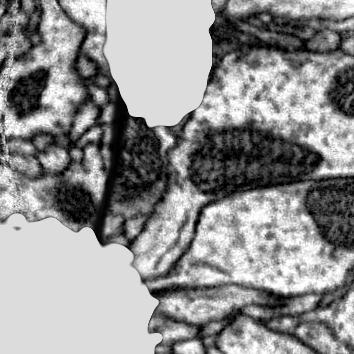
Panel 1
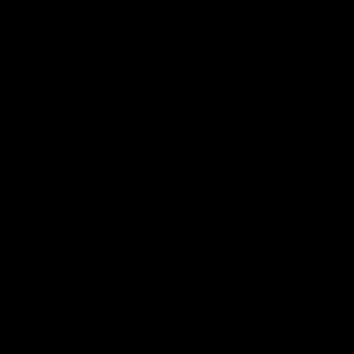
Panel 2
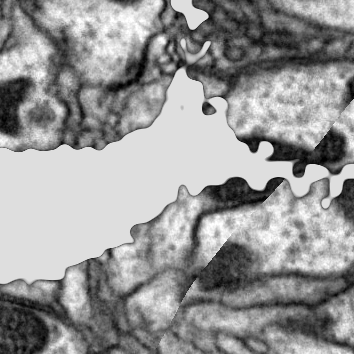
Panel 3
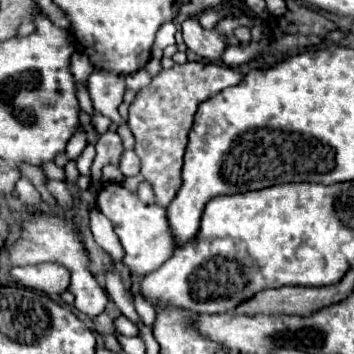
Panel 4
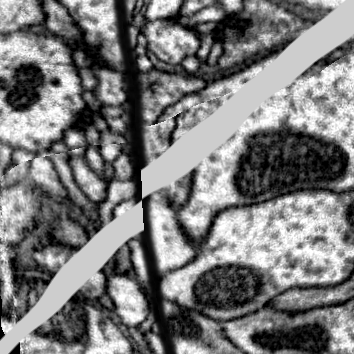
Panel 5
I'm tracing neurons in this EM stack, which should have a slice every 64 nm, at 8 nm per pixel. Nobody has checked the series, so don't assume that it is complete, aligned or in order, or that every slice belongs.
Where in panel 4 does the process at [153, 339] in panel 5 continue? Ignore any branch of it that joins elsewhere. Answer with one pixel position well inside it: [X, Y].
[133, 347]

